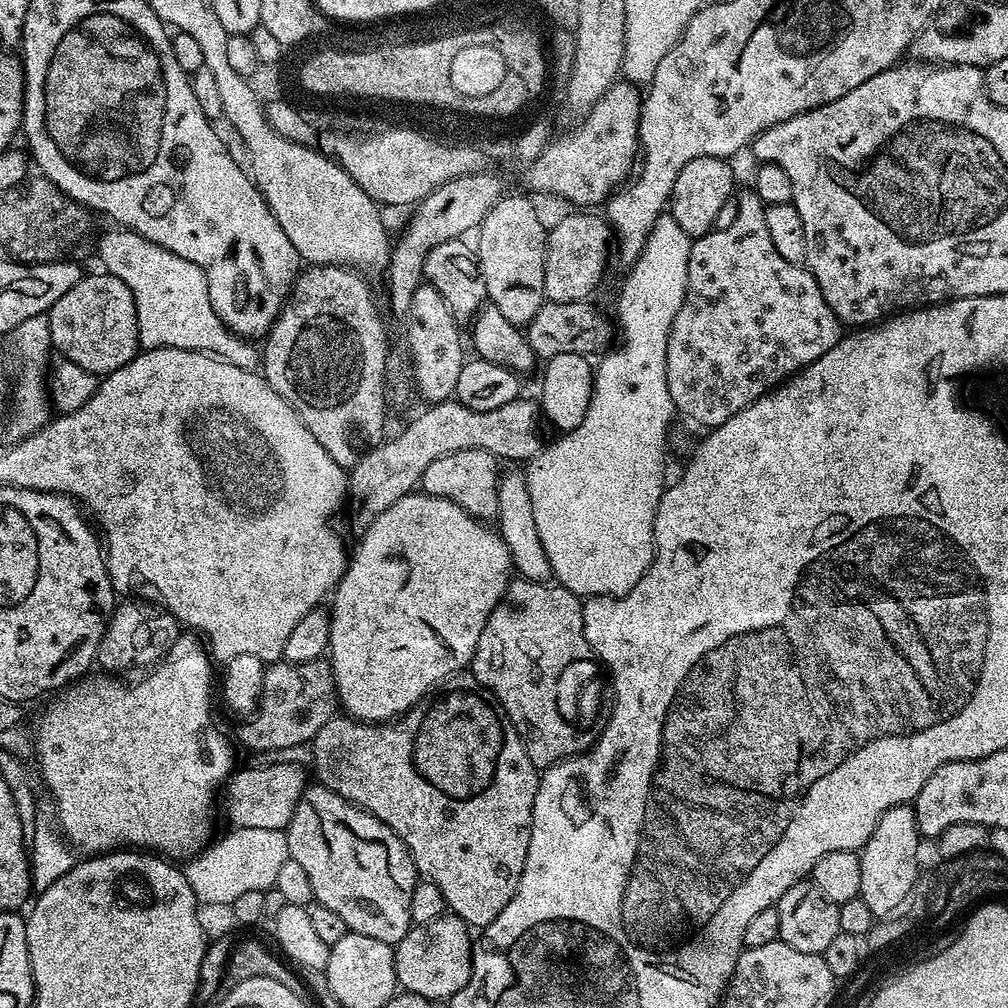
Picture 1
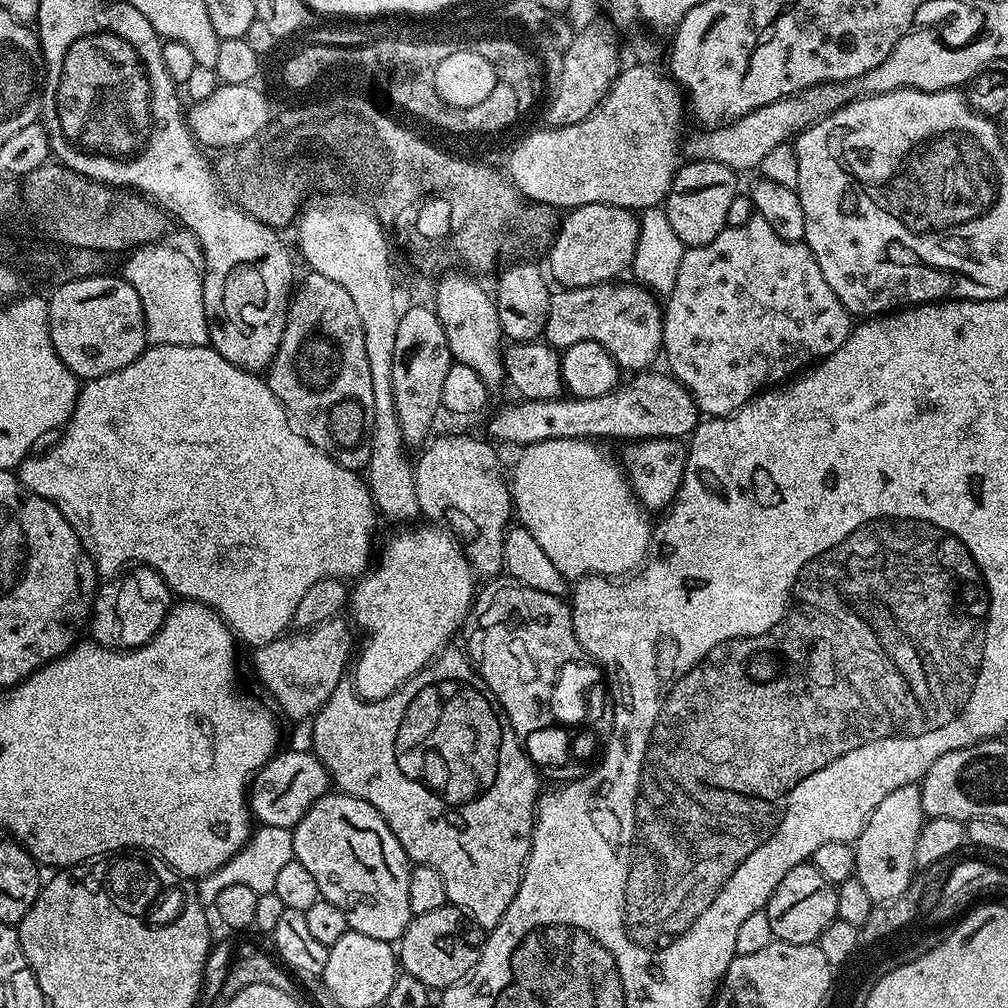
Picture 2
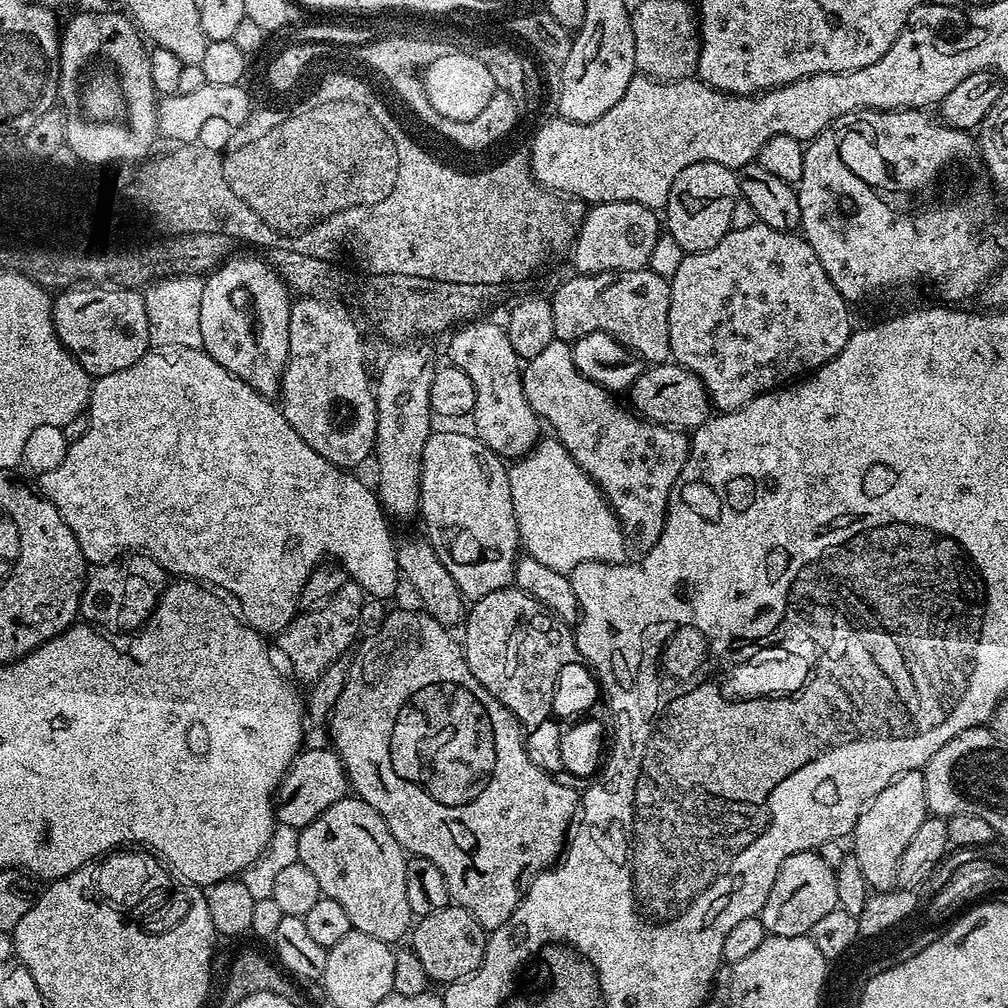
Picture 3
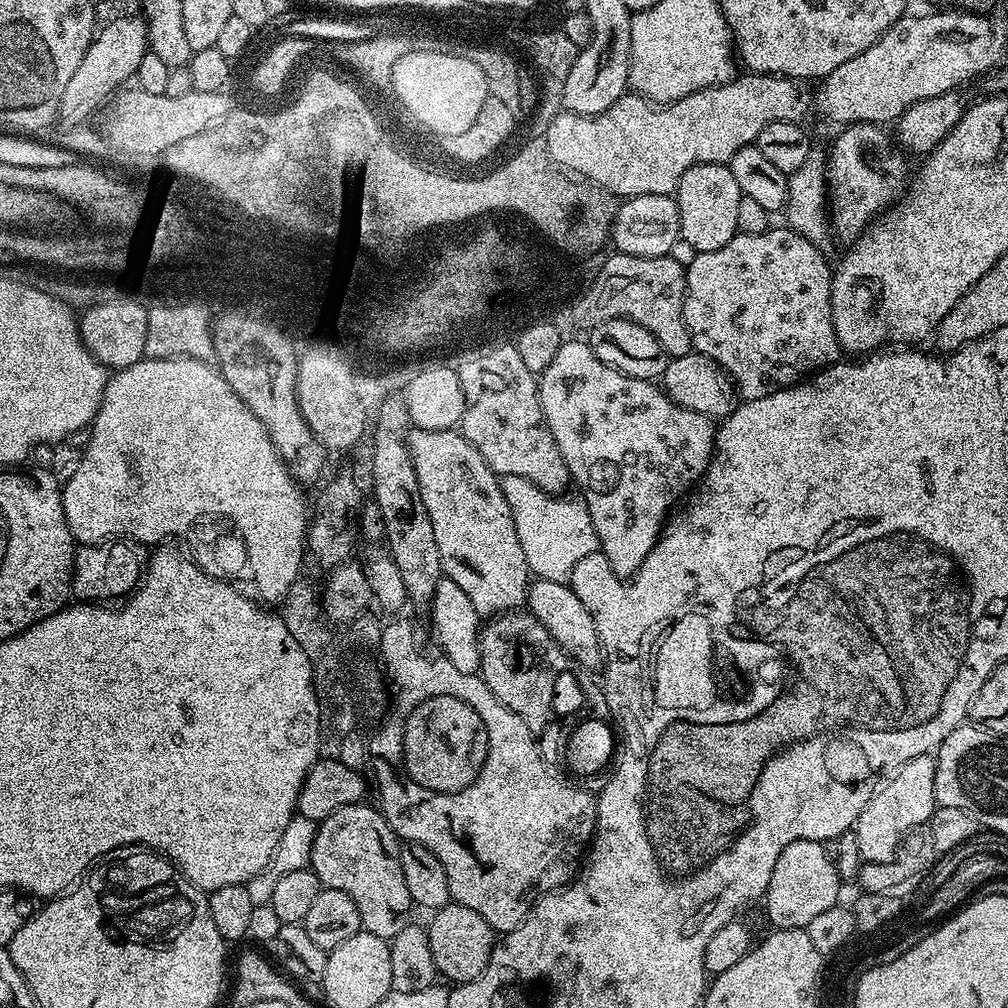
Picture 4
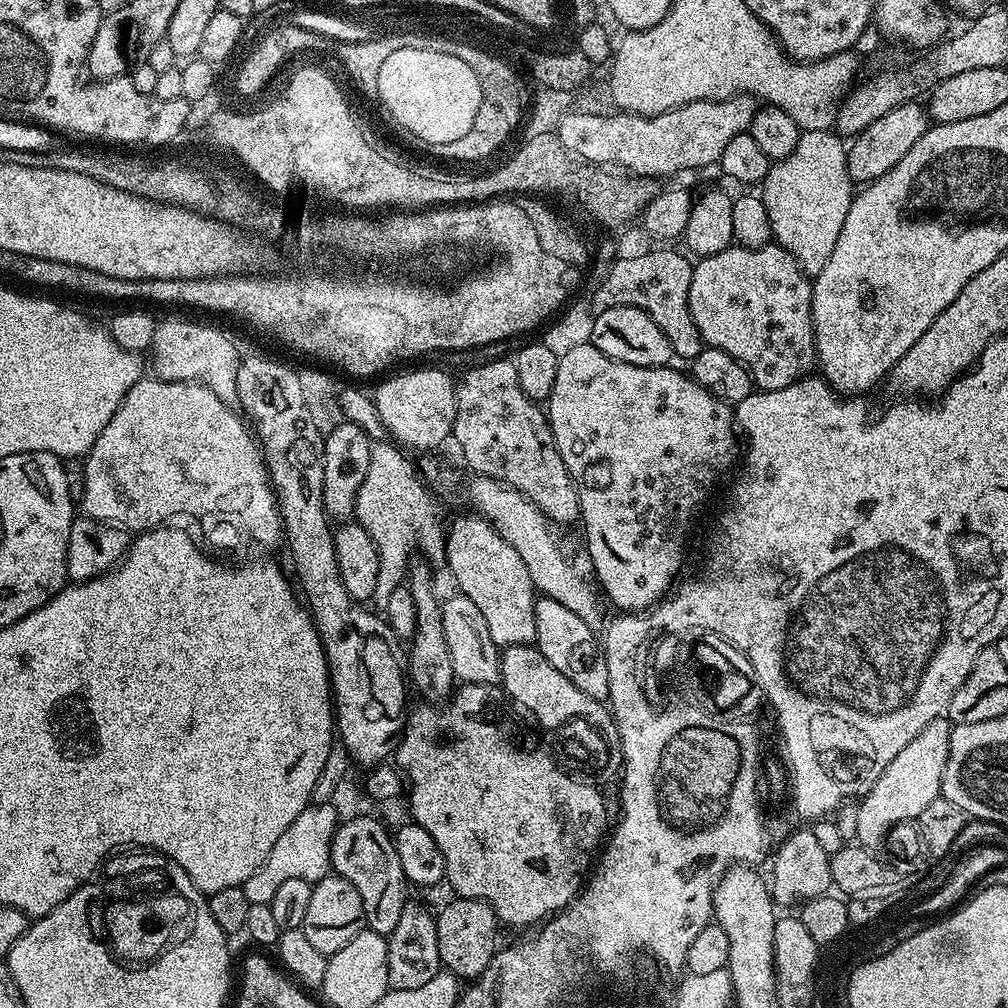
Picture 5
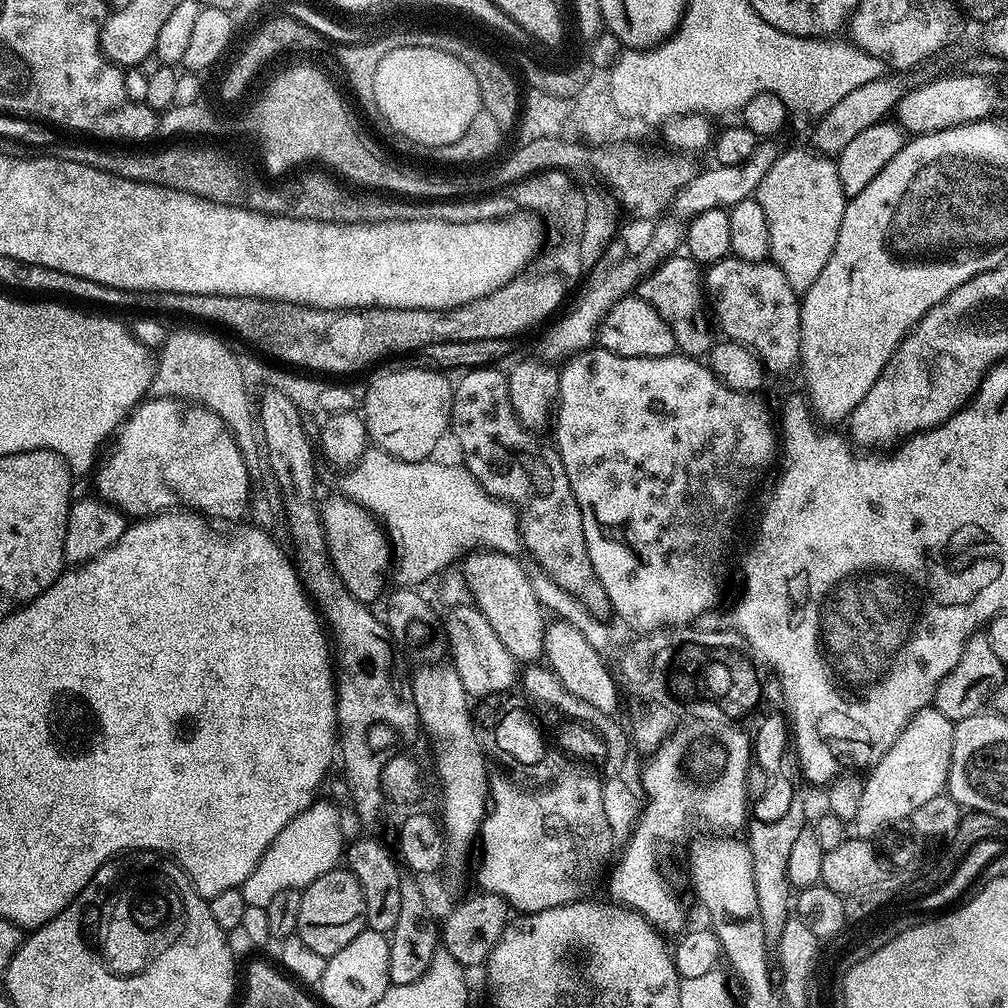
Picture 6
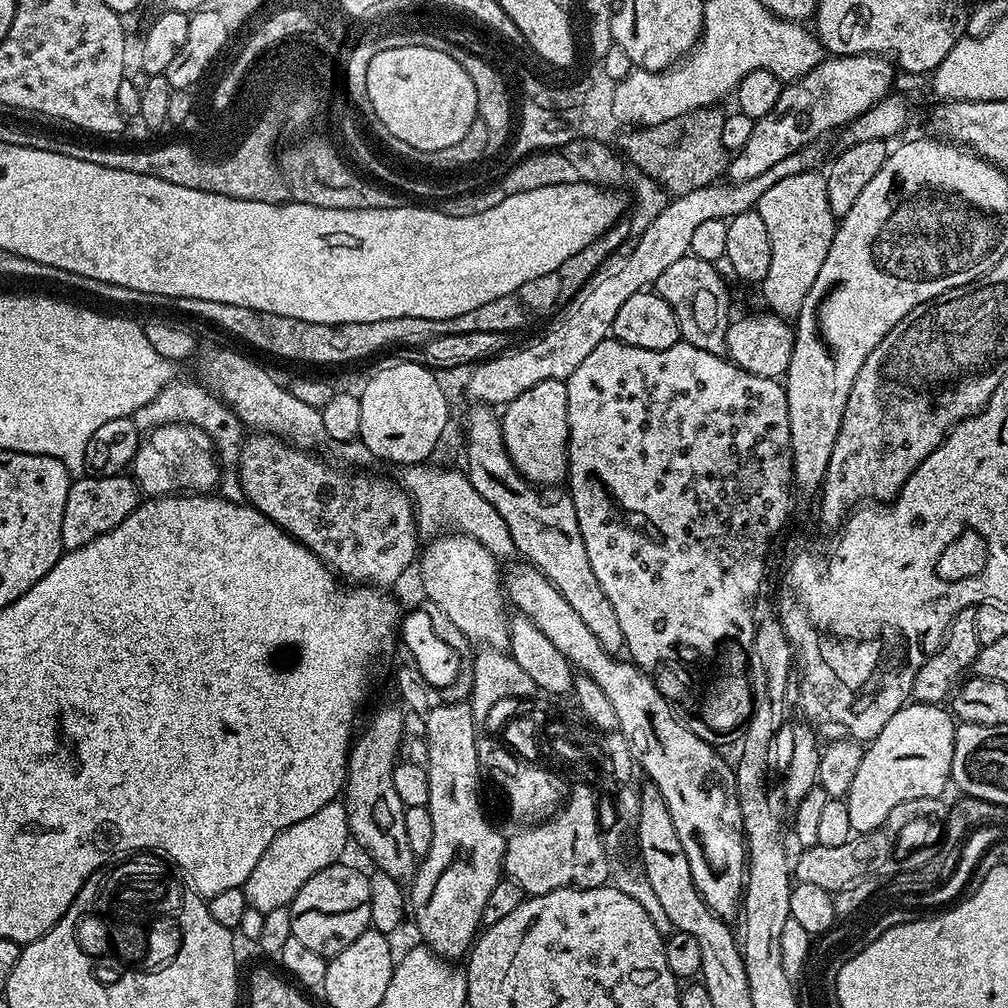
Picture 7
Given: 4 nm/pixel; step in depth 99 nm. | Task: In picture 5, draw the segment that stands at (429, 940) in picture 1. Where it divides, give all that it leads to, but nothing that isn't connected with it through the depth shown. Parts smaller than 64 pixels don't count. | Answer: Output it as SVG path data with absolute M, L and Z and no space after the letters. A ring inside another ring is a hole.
M452 898L441 912L435 913L435 917L441 965L461 981L475 981L488 969L493 956L498 951L496 912L485 900Z

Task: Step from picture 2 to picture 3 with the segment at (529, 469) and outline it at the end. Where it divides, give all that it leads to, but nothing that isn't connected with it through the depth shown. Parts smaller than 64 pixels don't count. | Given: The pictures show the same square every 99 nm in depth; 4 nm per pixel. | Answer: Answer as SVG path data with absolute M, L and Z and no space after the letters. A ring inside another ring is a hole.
M555 438L541 439L531 453L521 456L516 465L508 468L510 478L510 498L514 498L514 518L518 522L520 542L523 551L529 556L538 558L538 562L550 566L550 570L558 570L565 574L574 570L587 560L602 560L605 562L620 562L630 549L624 530L616 513L608 507L604 493L596 485L596 481L583 472L572 455L565 450Z

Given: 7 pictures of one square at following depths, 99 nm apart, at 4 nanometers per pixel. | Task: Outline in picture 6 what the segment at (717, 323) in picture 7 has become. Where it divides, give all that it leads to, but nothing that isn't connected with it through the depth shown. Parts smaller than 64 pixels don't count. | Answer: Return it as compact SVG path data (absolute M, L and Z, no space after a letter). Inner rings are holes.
M677 254L668 257L663 264L652 269L637 283L634 292L646 302L650 302L650 306L654 306L658 314L662 314L666 326L672 328L677 349L683 355L693 358L707 357L712 350L714 337L708 329L710 316L706 311L706 284L702 279L701 265L697 264L691 256Z

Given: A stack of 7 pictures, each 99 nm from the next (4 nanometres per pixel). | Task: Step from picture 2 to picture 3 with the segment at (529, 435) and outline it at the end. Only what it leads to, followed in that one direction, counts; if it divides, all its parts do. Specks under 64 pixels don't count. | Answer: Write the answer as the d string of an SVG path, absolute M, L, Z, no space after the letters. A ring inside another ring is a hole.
M675 362L645 367L632 384L630 395L633 404L631 407L643 419L664 424L667 428L694 430L714 414L712 402L708 399L708 385L700 381L693 372Z

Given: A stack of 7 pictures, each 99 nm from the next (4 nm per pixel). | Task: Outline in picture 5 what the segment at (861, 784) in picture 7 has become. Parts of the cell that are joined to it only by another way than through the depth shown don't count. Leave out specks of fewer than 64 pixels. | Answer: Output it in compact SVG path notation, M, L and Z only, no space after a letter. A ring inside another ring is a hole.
M941 718L930 722L930 726L926 726L926 730L922 730L922 734L918 734L914 742L910 742L910 746L903 748L898 753L898 758L890 762L890 766L886 766L882 778L878 778L878 782L874 782L871 790L859 801L858 834L856 835L859 847L869 850L879 849L885 843L887 834L894 824L915 821L922 814L922 810L926 810L926 806L930 806L930 802L934 802L934 798L941 795L940 783L942 774L946 770L951 733L952 728L947 719Z

